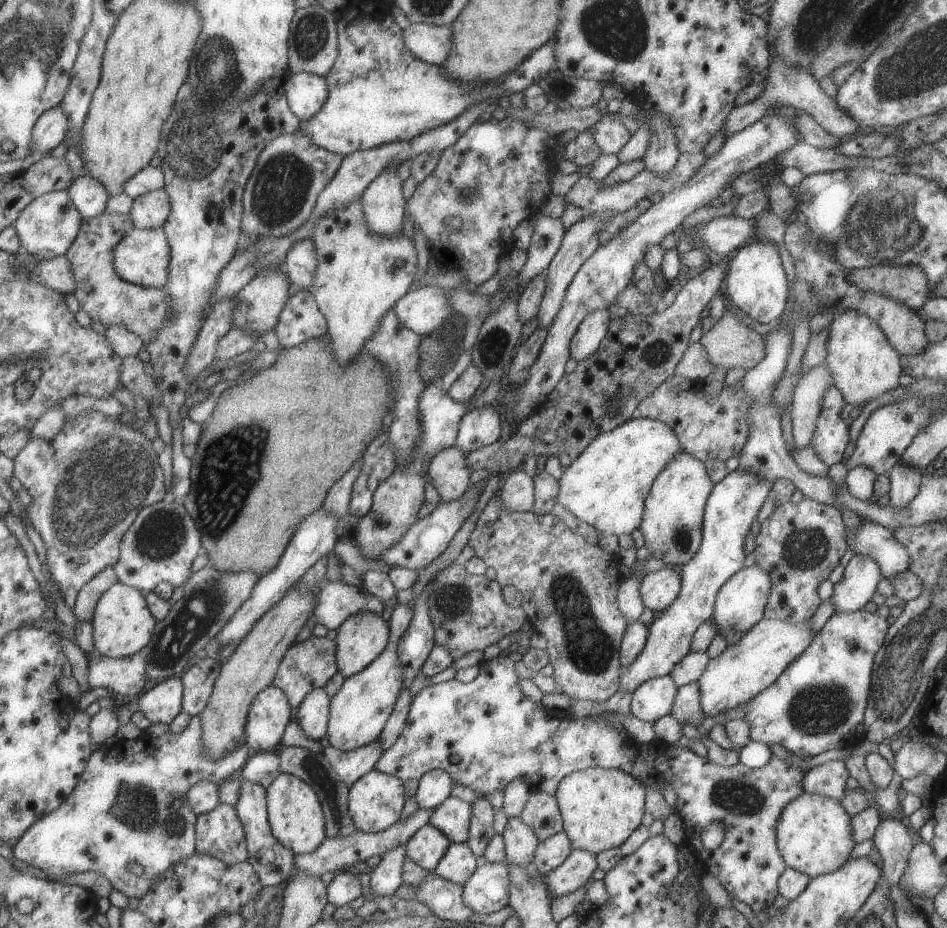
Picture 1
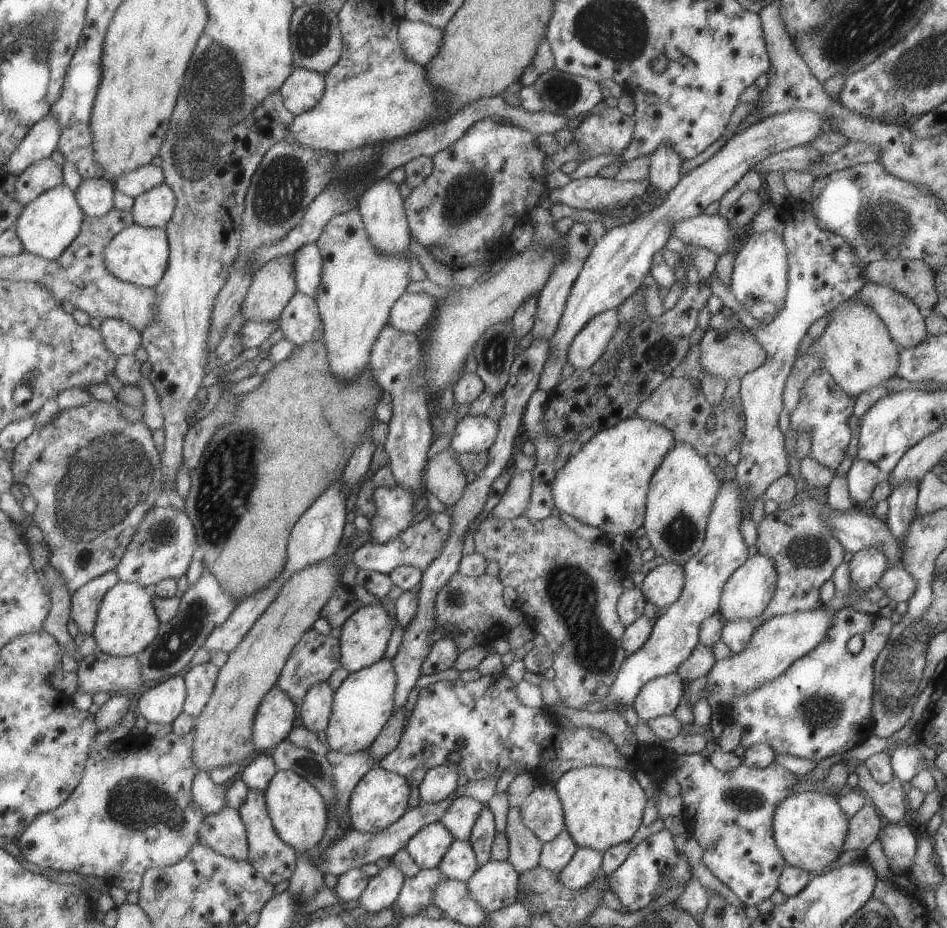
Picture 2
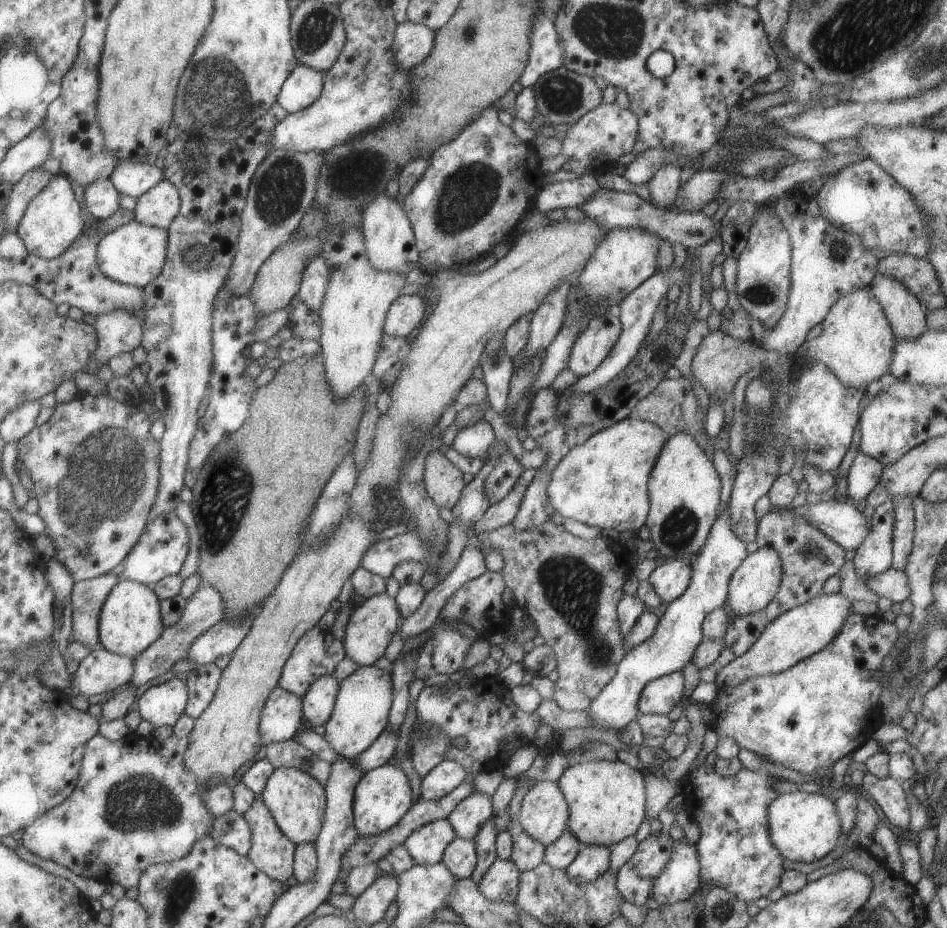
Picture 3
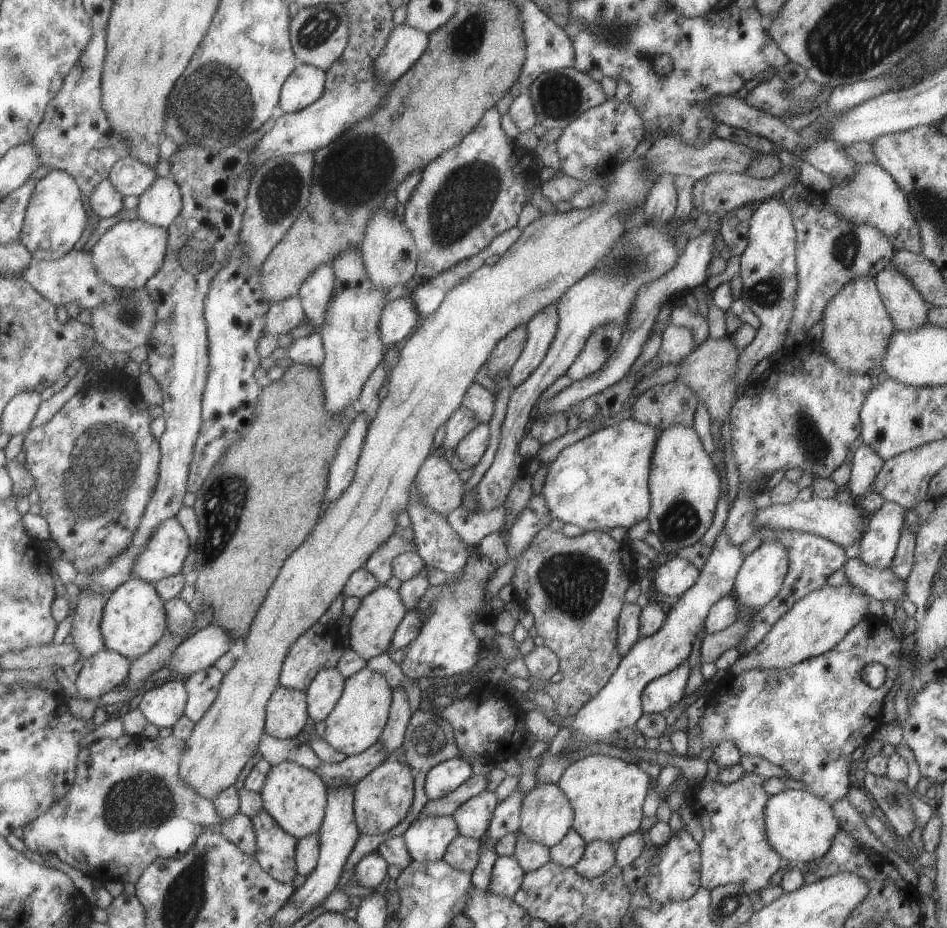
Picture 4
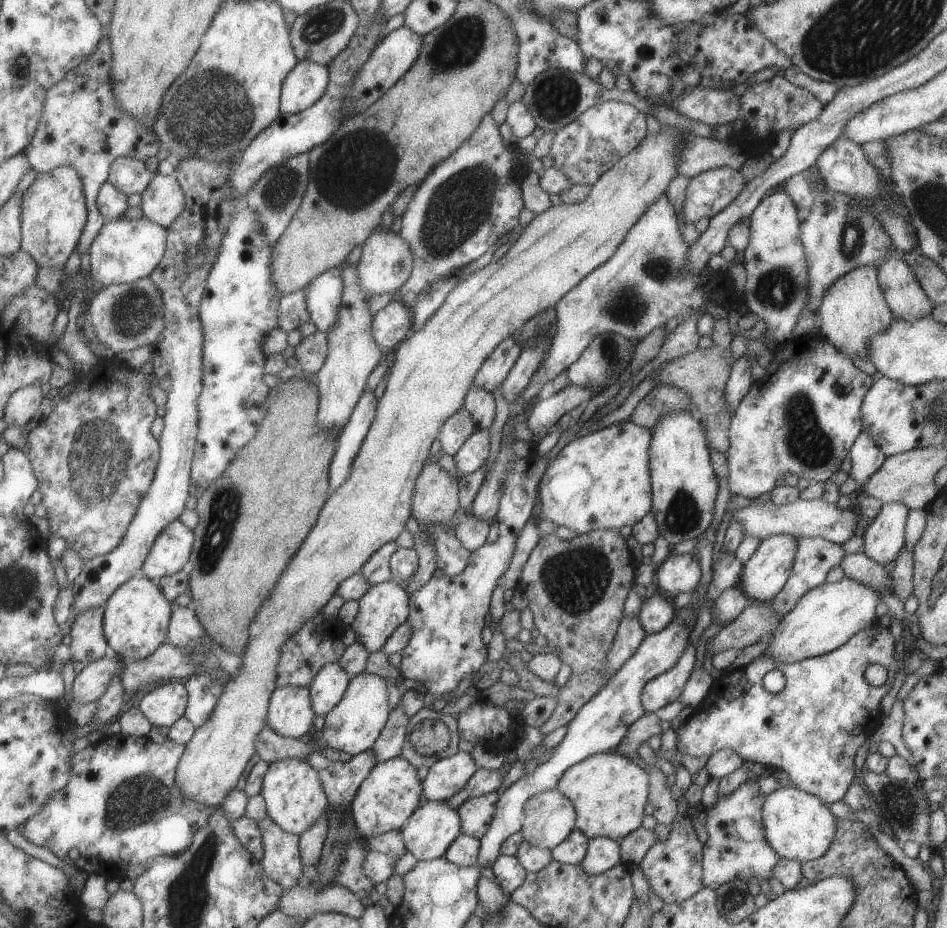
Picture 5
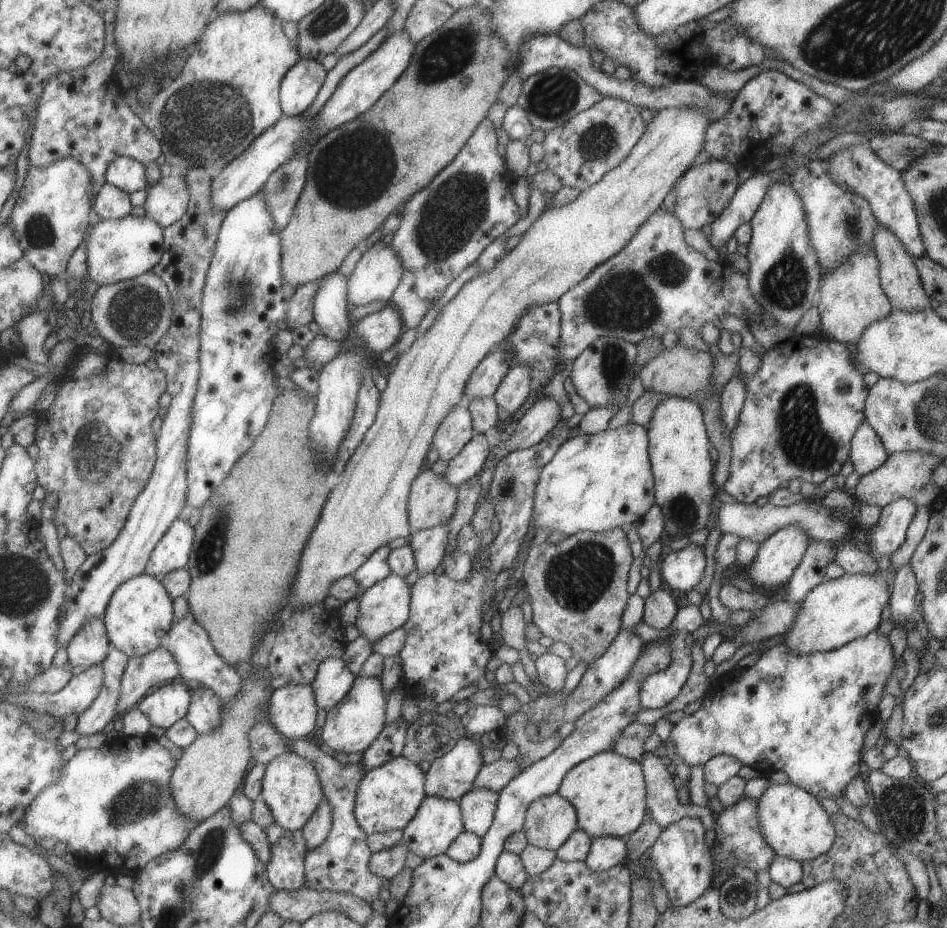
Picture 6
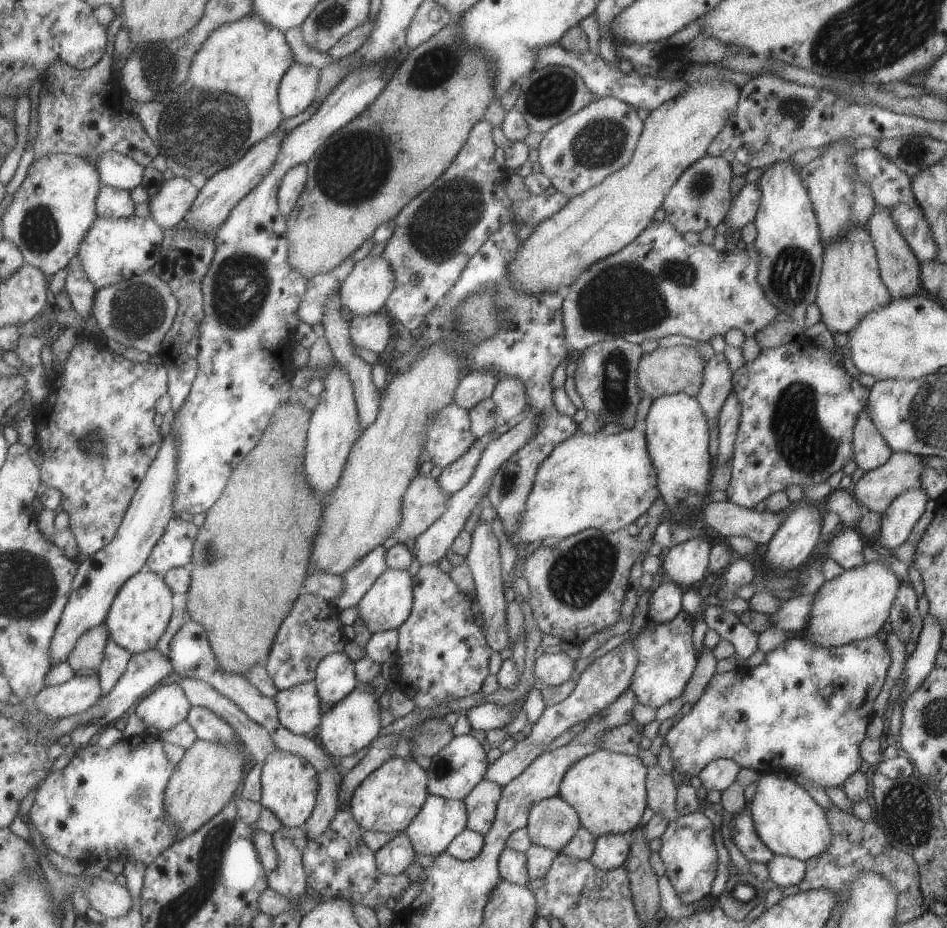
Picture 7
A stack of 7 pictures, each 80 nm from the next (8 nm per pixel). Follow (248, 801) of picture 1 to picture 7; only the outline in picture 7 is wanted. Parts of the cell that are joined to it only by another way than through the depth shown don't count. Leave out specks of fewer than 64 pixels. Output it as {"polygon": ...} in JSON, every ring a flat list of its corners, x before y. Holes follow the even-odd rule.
{"polygon":[[281,825,269,836,276,852,276,865,266,875,268,887,290,899,303,896,308,888,302,861,308,840,303,828]]}

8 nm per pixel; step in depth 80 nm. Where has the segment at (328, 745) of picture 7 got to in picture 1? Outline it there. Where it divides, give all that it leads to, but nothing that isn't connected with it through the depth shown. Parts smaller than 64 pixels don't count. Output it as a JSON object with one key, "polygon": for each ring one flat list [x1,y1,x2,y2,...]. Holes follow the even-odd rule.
{"polygon":[[406,604,394,606,388,621,388,641,385,648,357,674,344,678,337,692,330,698,326,738,333,748,350,751,378,740,402,689,402,670,397,645,409,626,412,614,413,610]]}

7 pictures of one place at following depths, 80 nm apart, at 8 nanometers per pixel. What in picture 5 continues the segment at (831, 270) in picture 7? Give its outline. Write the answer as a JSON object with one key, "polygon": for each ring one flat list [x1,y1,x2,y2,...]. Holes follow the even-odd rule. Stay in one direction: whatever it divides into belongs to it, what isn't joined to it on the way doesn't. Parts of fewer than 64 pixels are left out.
{"polygon":[[859,267,844,274,825,291,817,310,821,316,818,336,850,359,867,358,869,339,885,331,894,321,879,288,877,271,873,267]]}

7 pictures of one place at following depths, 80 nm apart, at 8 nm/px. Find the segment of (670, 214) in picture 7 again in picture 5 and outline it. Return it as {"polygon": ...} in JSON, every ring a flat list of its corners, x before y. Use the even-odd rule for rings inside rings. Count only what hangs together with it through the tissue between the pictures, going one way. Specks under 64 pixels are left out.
{"polygon":[[719,167,702,173,697,173,689,179,686,187,683,214,680,218,682,224,695,223,699,218,711,218,721,212,746,185,745,179,739,173,730,168]]}

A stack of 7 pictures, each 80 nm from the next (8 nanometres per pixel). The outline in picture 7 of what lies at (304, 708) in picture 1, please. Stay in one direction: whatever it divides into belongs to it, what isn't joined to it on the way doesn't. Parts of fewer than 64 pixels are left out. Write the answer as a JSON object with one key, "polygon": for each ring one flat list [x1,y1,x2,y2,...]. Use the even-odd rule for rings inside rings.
{"polygon":[[345,653,324,656,316,666,314,685,321,703,333,706,358,684,354,663]]}

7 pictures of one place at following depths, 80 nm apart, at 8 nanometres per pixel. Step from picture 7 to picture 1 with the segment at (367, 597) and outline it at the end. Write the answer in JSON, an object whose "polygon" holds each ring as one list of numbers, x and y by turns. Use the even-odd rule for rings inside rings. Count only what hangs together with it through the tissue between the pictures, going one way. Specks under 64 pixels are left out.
{"polygon":[[373,613,351,615,336,628,334,641,337,670,347,678,373,662,385,648,388,624]]}

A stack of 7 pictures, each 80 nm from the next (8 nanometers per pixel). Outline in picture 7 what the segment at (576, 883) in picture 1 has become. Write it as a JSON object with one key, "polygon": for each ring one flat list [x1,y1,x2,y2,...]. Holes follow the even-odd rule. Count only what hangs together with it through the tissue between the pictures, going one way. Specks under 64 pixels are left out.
{"polygon":[[608,834,597,837,588,861,599,870,621,867,629,852,629,837,625,834]]}

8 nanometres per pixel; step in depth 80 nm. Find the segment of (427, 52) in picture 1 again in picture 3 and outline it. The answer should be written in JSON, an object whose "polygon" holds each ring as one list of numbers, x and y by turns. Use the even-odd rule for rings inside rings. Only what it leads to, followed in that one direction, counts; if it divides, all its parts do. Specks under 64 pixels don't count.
{"polygon":[[407,20,397,23,392,44,397,66,409,70,425,60,433,48,434,36,426,26]]}

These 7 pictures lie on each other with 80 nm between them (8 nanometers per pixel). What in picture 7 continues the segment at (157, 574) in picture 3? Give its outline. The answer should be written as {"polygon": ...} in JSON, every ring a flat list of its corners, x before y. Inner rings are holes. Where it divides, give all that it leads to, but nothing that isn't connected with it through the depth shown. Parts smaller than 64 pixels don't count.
{"polygon":[[173,517,162,538,153,549,146,569,161,575,175,566,187,567,192,559,191,546,196,540,198,527,191,522]]}

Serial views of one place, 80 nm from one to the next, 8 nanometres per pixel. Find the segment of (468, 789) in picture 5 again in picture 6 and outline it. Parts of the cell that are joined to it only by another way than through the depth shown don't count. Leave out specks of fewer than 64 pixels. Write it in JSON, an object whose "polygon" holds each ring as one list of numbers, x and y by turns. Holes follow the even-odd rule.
{"polygon":[[518,756,512,762,500,758,494,763,482,764,470,790,489,789,498,793,522,768,518,766]]}

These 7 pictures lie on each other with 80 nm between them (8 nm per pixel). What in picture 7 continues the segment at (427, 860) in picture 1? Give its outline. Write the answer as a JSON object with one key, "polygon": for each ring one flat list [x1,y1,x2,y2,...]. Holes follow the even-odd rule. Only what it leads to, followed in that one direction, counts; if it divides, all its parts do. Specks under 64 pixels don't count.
{"polygon":[[427,795,419,812,404,833,417,855,435,856,466,827,466,810,462,800]]}

